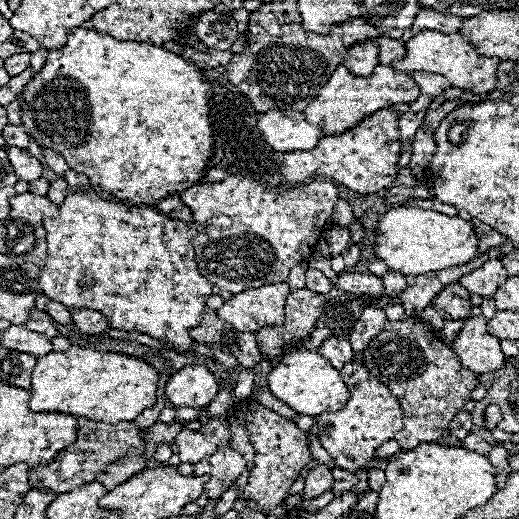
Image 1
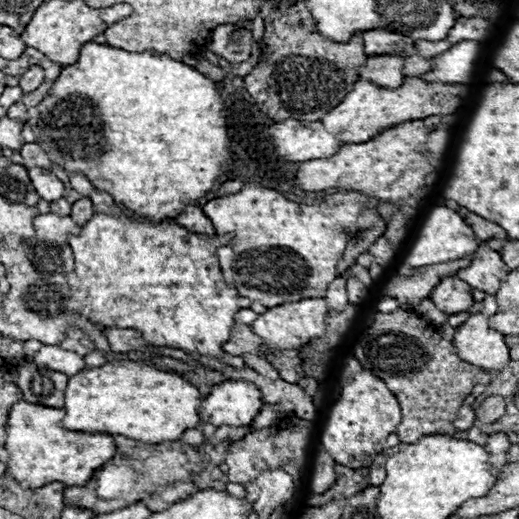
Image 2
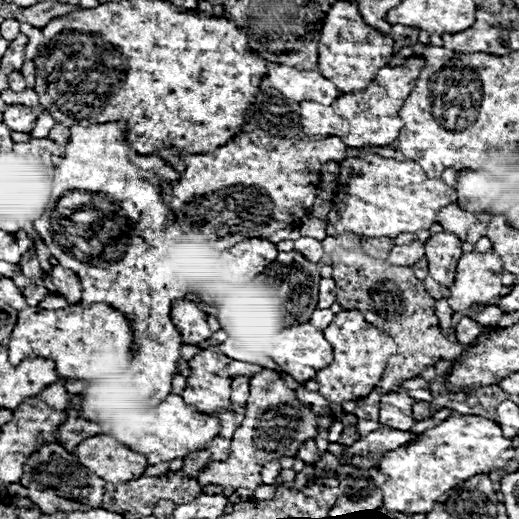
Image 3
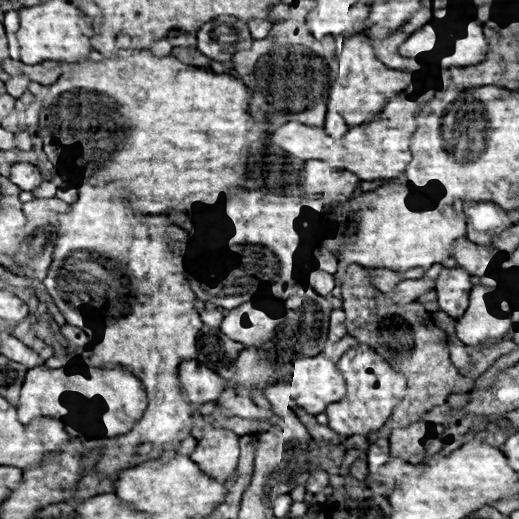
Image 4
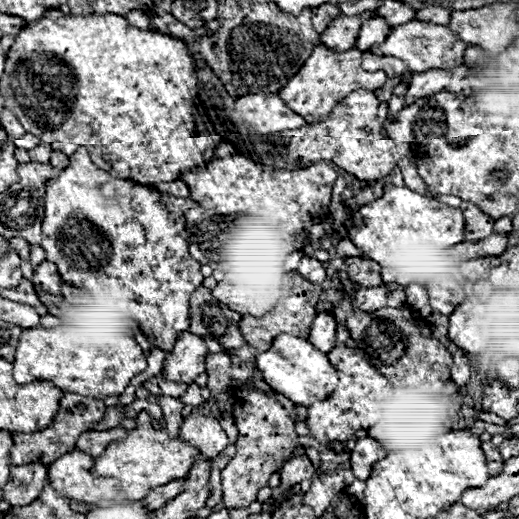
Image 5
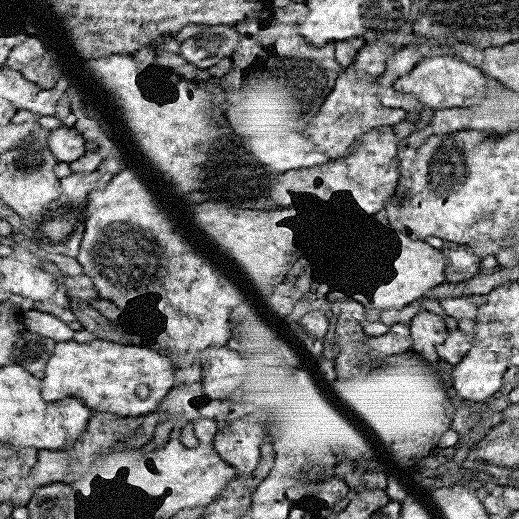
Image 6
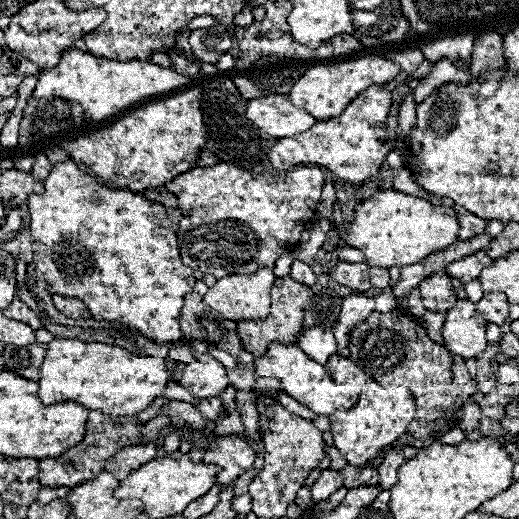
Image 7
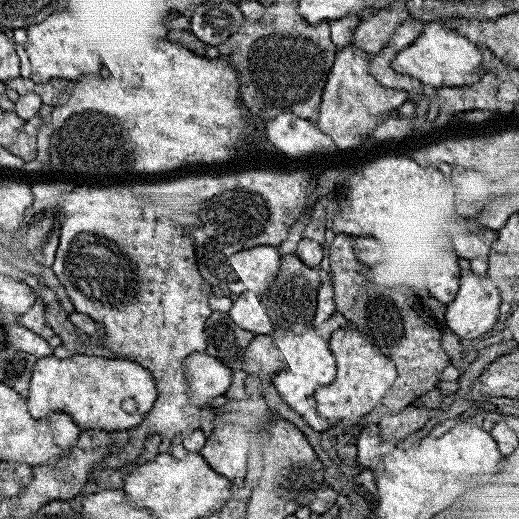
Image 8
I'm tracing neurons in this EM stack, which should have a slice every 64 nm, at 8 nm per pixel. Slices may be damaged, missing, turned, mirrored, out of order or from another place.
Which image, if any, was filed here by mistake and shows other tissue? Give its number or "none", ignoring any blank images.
none

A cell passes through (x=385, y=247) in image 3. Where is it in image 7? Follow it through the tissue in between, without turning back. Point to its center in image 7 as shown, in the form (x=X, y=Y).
(x=356, y=275)

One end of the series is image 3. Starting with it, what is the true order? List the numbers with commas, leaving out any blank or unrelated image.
3, 4, 8, 6, 5, 7, 1, 2

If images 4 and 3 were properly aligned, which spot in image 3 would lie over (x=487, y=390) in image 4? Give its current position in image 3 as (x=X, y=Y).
(x=477, y=357)

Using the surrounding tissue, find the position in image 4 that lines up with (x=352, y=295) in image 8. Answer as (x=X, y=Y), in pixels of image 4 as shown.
(x=363, y=318)

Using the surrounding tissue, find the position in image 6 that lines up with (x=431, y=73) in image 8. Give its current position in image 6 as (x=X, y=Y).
(x=431, y=94)

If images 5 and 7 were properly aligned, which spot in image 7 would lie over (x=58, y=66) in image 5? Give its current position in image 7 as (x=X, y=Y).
(x=80, y=112)

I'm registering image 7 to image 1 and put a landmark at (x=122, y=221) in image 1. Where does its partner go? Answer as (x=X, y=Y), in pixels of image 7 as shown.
(x=105, y=204)

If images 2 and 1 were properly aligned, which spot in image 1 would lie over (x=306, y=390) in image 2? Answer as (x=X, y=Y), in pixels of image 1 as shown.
(x=261, y=374)

